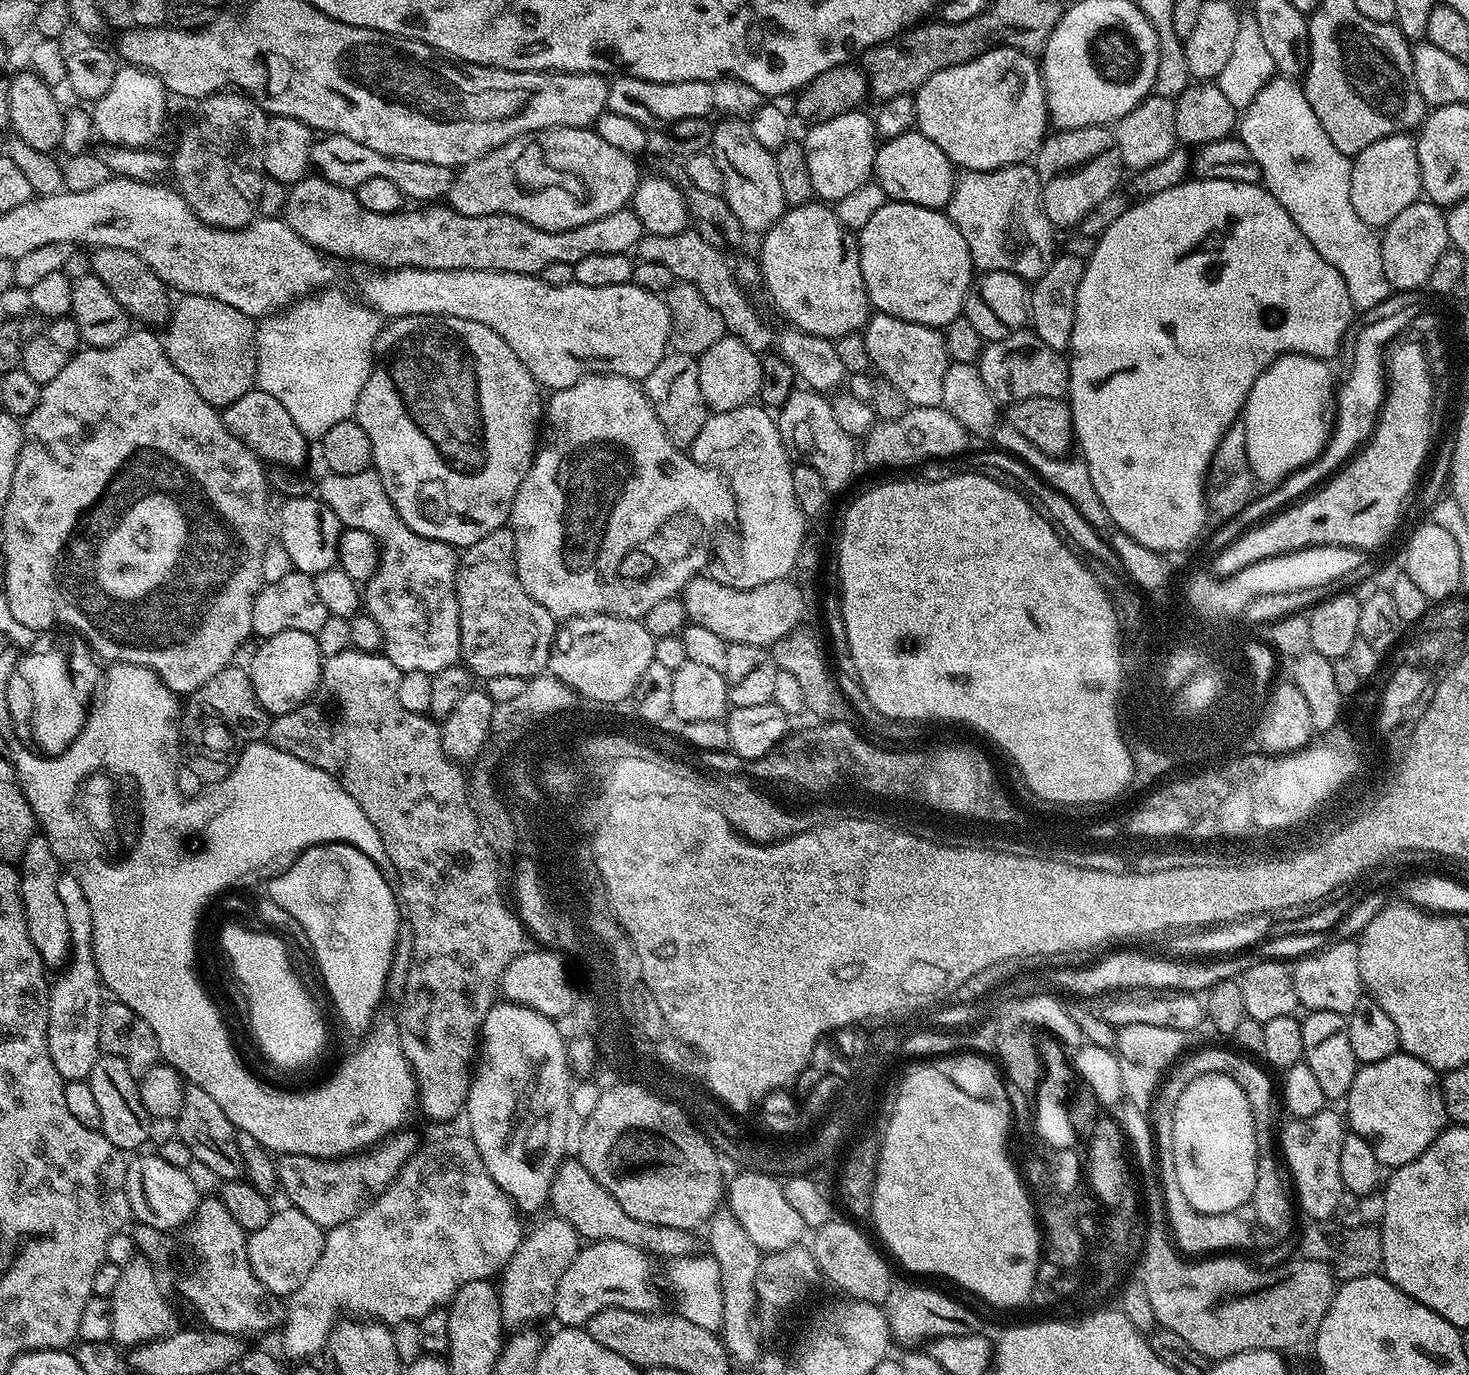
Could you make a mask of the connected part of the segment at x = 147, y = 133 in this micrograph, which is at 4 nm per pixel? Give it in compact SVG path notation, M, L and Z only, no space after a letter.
M120 66L114 74L110 90L91 105L92 127L104 144L117 144L120 148L143 148L151 145L164 124L170 93L164 83L139 66Z

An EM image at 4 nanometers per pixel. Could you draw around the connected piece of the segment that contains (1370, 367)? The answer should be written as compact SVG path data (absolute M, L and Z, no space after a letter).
M1408 304L1405 308L1400 308L1397 312L1392 312L1389 316L1384 316L1381 320L1372 320L1356 336L1356 345L1352 348L1352 369L1348 372L1348 377L1344 380L1344 385L1338 388L1338 395L1335 397L1335 425L1331 432L1327 444L1322 453L1317 458L1308 463L1303 468L1297 469L1292 475L1285 477L1279 485L1262 500L1265 513L1275 514L1299 501L1305 494L1311 493L1321 482L1327 481L1371 437L1376 431L1376 421L1380 418L1380 409L1384 407L1386 395L1386 347L1384 344L1391 345L1396 335L1407 326L1408 323L1415 321L1418 315L1418 308Z

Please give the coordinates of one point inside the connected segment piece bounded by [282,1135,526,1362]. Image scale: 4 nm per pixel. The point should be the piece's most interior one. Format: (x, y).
(443, 1221)

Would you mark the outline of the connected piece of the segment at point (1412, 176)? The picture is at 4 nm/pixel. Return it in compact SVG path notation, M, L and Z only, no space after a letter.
M1397 134L1387 136L1359 152L1352 160L1350 174L1350 202L1354 202L1354 210L1362 222L1366 222L1373 230L1382 230L1406 206L1421 199L1420 159L1416 149L1416 141L1411 135Z

